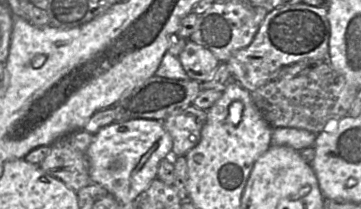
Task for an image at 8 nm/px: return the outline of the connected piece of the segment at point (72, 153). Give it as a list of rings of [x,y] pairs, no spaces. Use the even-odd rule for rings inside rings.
[[[82,130],[69,133],[50,146],[50,152],[39,164],[39,167],[49,175],[61,180],[67,187],[78,191],[83,187],[91,185],[93,182],[89,175],[89,161],[87,150],[94,139],[94,134]]]

